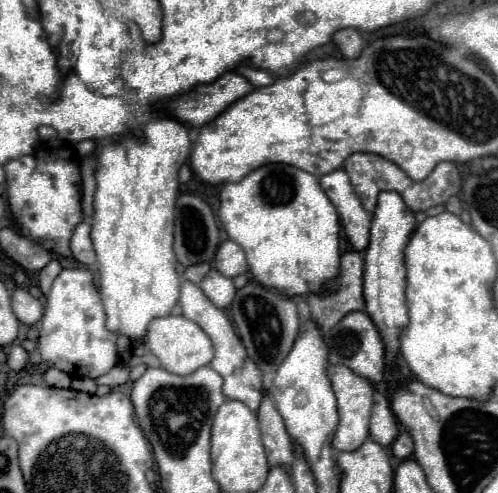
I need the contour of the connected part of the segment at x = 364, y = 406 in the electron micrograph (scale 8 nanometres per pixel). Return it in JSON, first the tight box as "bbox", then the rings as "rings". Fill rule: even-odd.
{"bbox":[328,365,374,451],"rings":[[[330,365],[328,377],[332,381],[332,387],[338,399],[338,413],[340,413],[340,423],[338,423],[332,445],[336,451],[354,451],[368,439],[368,421],[370,421],[370,411],[372,411],[374,387],[366,377],[356,375],[352,369],[344,365]]]}

